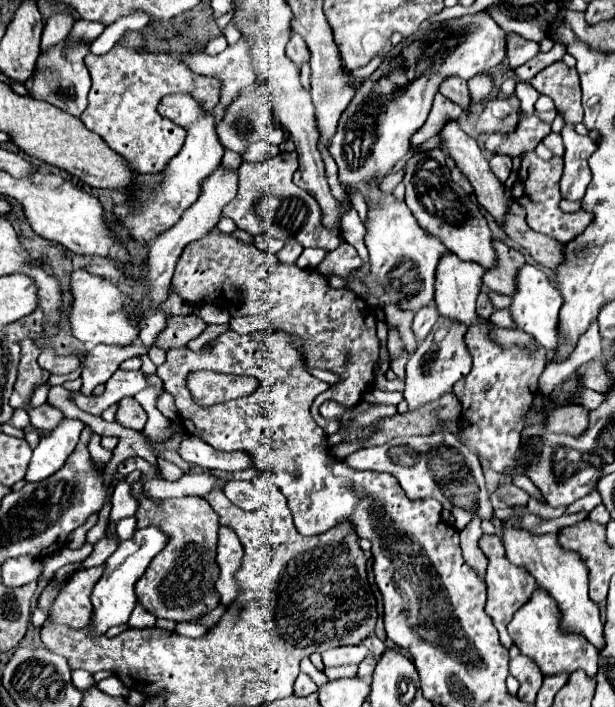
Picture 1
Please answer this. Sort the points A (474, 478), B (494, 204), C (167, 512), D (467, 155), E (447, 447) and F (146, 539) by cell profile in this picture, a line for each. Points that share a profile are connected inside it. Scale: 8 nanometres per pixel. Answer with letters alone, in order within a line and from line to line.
A E
B D
C
F

